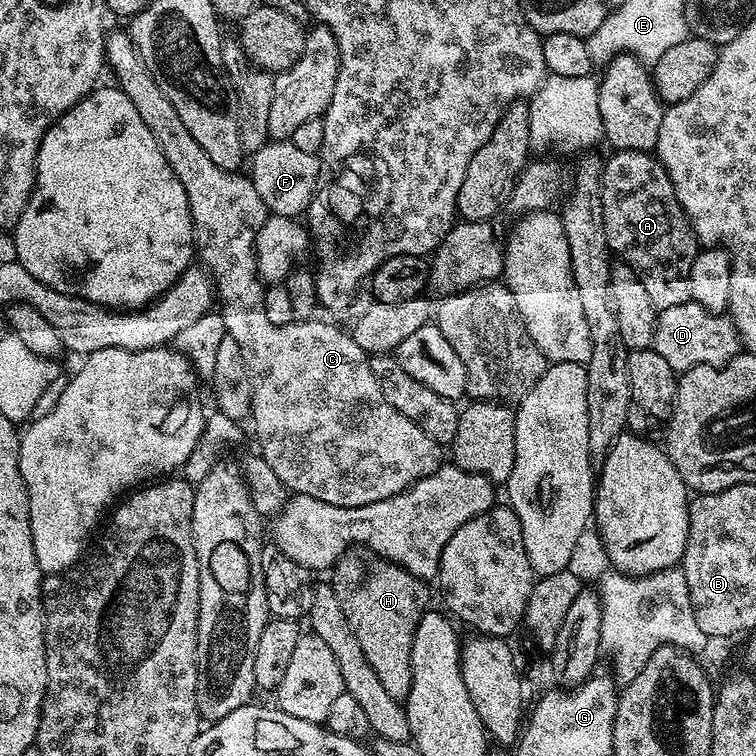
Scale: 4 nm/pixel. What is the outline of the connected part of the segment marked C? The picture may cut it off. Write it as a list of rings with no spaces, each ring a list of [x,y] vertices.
[[[109,31],[105,35],[104,58],[107,71],[112,71],[116,79],[113,81],[123,90],[126,98],[134,102],[134,110],[138,110],[150,134],[154,134],[154,142],[158,142],[166,162],[170,162],[170,170],[174,170],[178,182],[182,182],[182,190],[186,190],[188,213],[192,216],[195,255],[214,285],[214,296],[225,333],[237,343],[242,362],[250,376],[250,424],[256,427],[257,438],[264,444],[272,444],[275,440],[293,440],[296,444],[304,444],[312,440],[316,447],[316,452],[263,453],[263,458],[284,483],[287,491],[298,496],[318,498],[318,502],[330,502],[330,506],[353,508],[390,498],[414,482],[434,474],[434,470],[442,463],[441,445],[433,442],[418,426],[414,426],[406,414],[398,414],[398,410],[386,402],[386,394],[382,394],[382,386],[378,386],[378,378],[374,378],[374,370],[370,370],[369,353],[364,352],[358,342],[354,342],[352,335],[347,331],[339,332],[332,324],[293,322],[286,326],[274,326],[274,322],[266,318],[264,288],[254,271],[256,229],[263,226],[266,209],[251,179],[247,175],[240,176],[239,171],[227,172],[210,162],[206,150],[202,150],[202,146],[190,138],[190,130],[186,130],[182,118],[178,118],[178,110],[170,106],[170,98],[158,90],[158,82],[154,82],[150,70],[146,70],[127,31]]]

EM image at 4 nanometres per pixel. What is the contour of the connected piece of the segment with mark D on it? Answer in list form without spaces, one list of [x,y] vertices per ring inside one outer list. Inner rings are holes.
[[[691,299],[682,306],[659,309],[652,347],[677,374],[703,364],[729,364],[742,352],[740,335],[731,316],[706,310]]]

